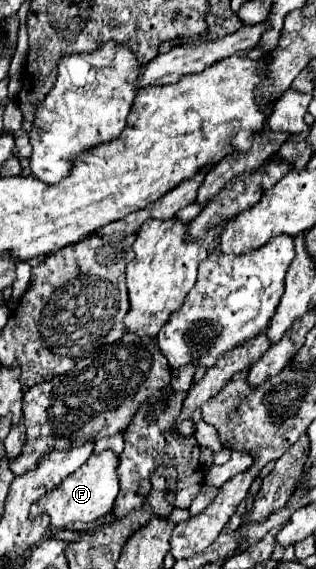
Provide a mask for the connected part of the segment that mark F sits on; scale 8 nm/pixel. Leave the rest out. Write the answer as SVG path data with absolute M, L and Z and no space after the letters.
M105 450L101 454L91 454L89 460L75 470L73 474L69 474L57 488L53 488L51 492L47 492L45 496L41 496L33 508L31 514L43 514L47 512L51 516L51 524L57 528L65 528L71 524L93 524L99 518L107 516L113 510L117 492L119 492L119 484L117 484L117 464L119 464L119 456L113 454L111 450Z

